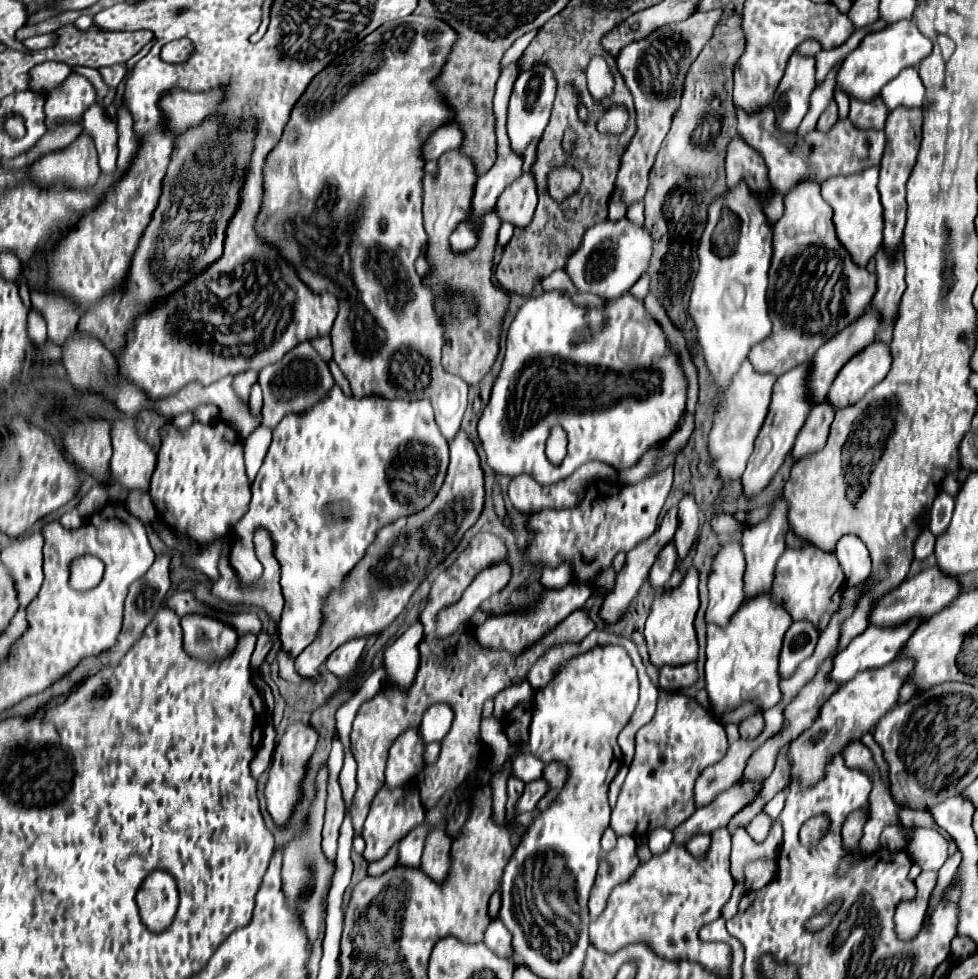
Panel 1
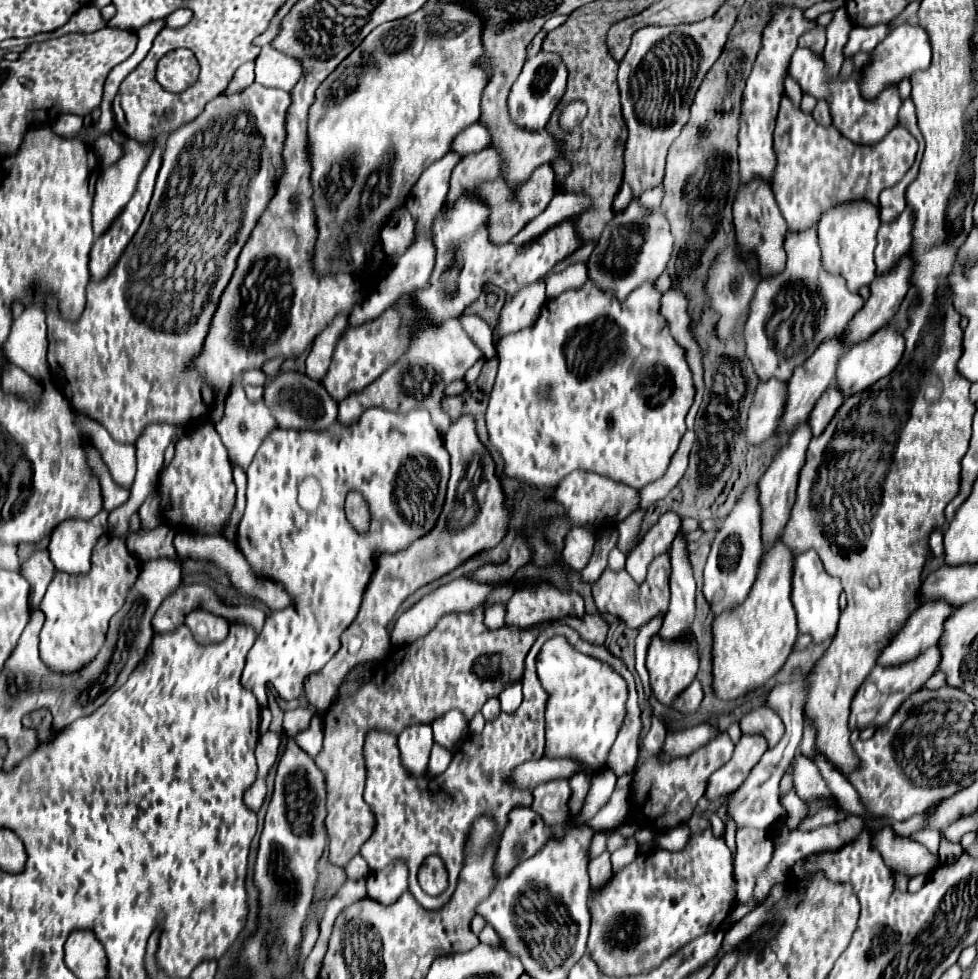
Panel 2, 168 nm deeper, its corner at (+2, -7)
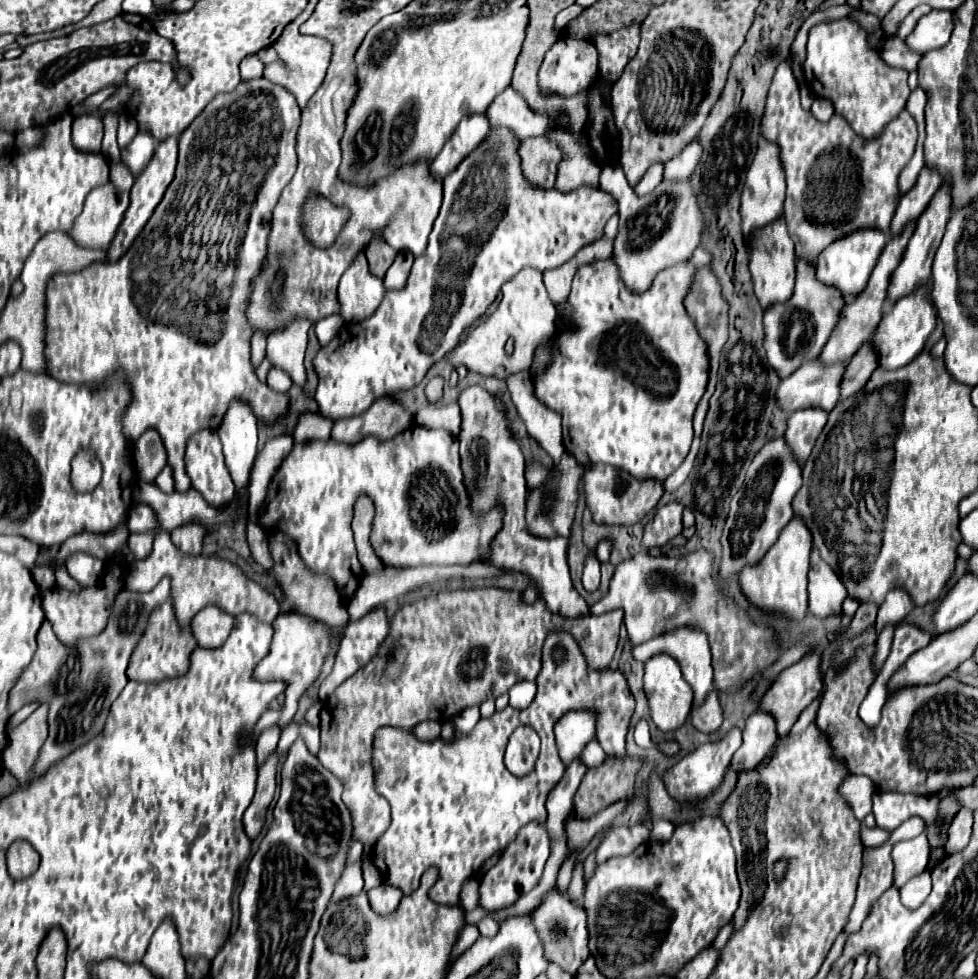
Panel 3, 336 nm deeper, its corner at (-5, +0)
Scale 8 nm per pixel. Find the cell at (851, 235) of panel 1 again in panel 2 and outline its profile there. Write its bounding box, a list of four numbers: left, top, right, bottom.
[818,199,880,293]

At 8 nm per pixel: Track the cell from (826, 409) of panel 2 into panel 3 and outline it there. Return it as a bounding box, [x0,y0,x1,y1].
[841,340,877,400]

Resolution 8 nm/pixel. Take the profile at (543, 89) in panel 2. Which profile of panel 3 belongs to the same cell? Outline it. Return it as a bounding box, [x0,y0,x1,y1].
[539,38,597,96]

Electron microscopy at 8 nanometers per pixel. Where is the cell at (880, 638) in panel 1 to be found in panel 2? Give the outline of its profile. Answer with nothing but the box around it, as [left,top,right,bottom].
[876,601,954,667]

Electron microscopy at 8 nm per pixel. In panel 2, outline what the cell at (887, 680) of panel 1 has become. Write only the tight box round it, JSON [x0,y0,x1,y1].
[850,647,940,729]

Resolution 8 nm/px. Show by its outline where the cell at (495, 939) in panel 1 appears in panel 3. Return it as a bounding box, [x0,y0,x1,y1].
[477,916,497,936]

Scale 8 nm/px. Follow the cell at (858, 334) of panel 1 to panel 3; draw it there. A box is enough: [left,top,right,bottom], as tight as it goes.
[889,176,953,302]

